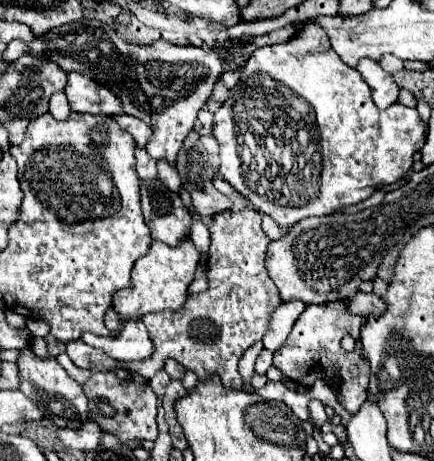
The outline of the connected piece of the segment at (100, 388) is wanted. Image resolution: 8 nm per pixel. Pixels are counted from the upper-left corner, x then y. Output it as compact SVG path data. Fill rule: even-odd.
M116 369L116 371L106 371L106 373L94 373L84 385L82 385L86 397L88 397L88 419L98 423L102 433L112 433L116 435L118 441L134 441L134 439L148 439L154 441L158 437L158 427L156 427L156 393L152 391L150 383L140 377L132 375L132 371ZM96 401L106 401L116 413L112 417L104 417Z

